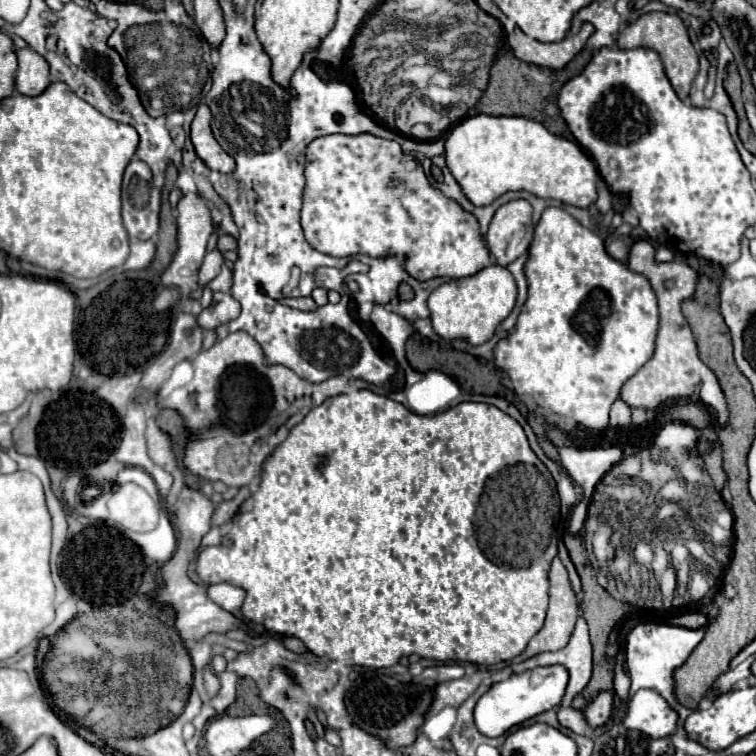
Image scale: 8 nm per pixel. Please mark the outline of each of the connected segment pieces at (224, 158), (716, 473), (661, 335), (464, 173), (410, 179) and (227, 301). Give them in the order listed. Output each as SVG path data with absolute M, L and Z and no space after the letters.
M203 103L199 105L195 119L191 123L191 143L195 147L197 157L211 169L211 171L219 171L219 173L233 173L235 171L235 163L233 157L227 155L219 143L213 139L211 127L211 111L209 107Z
M715 445L711 453L705 453L703 455L703 461L705 461L705 471L713 479L715 489L721 491L723 485L725 485L725 481L727 481L727 475L723 471L723 461L721 461L721 449Z
M637 241L633 245L627 267L635 273L645 275L651 283L651 289L655 291L655 297L659 303L659 333L657 333L653 357L623 385L621 401L625 401L631 409L637 409L637 407L655 409L657 405L661 405L667 399L691 397L693 391L697 389L701 401L707 407L717 411L717 423L721 427L725 427L725 423L729 419L729 411L727 411L723 391L721 391L719 381L713 375L713 371L699 359L693 333L681 313L681 301L685 301L685 299L689 299L689 295L693 295L693 287L697 283L697 271L693 271L683 261L681 255L675 255L675 261L671 261L671 263L657 263L655 249L649 241Z
M475 115L457 123L445 139L445 165L461 185L465 197L475 207L491 205L507 191L527 191L543 199L557 199L561 203L587 209L597 199L597 167L587 157L579 143L551 135L541 123L525 117L493 117Z
M325 135L307 147L305 195L301 225L311 247L333 257L351 257L357 253L369 257L407 257L407 271L421 281L433 277L471 277L491 265L491 255L481 239L477 219L463 211L453 199L433 189L421 165L401 151L399 143L375 135Z
M215 293L209 309L201 311L197 323L201 329L217 329L233 319L237 319L241 307L229 293Z

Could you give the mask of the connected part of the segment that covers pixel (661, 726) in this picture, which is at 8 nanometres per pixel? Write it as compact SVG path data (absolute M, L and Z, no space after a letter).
M641 689L631 697L623 725L659 739L675 731L677 713L669 711L669 705L661 699L661 695L657 695L657 691Z

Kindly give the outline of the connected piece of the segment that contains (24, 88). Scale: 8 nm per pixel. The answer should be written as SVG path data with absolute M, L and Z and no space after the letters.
M17 49L15 91L21 95L41 95L49 85L49 65L33 49Z

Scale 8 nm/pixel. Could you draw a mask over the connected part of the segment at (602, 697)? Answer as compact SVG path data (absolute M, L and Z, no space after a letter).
M601 691L587 703L587 707L583 709L583 717L591 727L601 727L609 721L611 711L613 711L613 693Z

